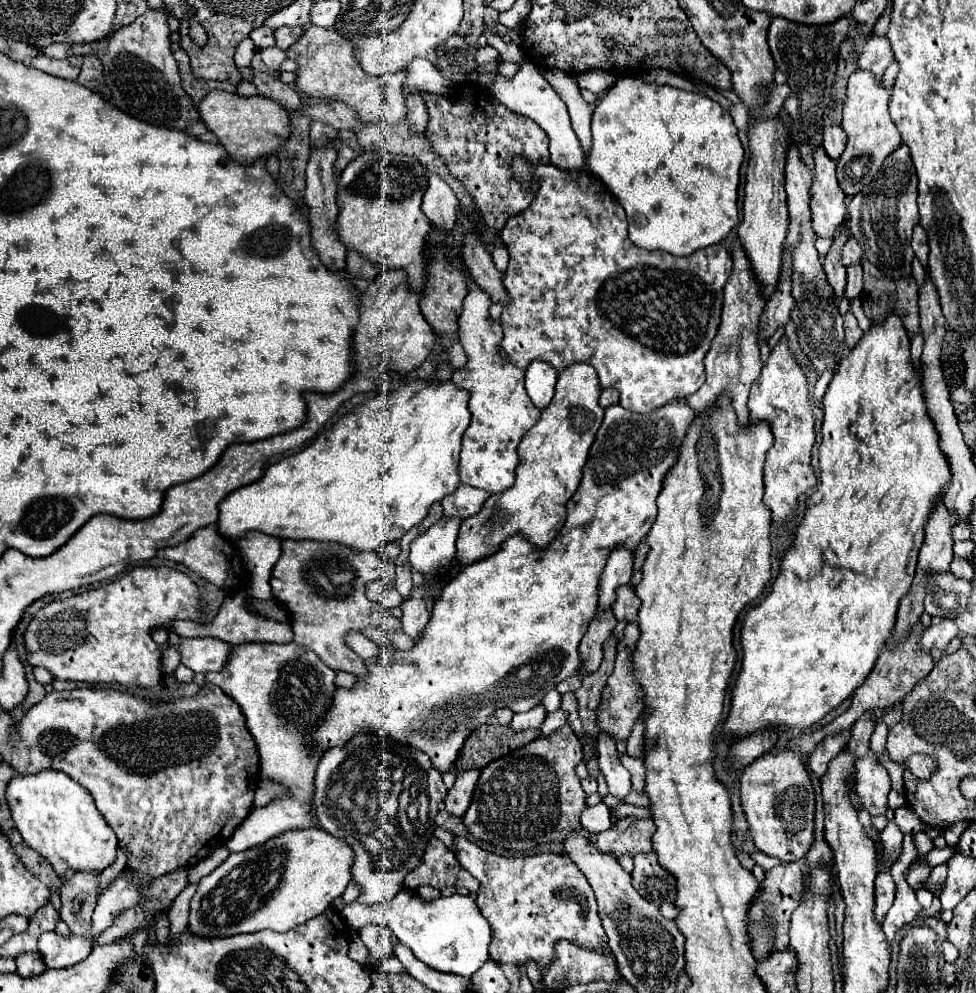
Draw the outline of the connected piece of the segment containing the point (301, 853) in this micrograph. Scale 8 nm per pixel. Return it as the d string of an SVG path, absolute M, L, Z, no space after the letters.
M319 828L281 834L263 846L229 854L221 866L201 878L191 898L187 930L199 938L227 938L265 928L287 932L321 914L343 894L351 882L349 862L353 862L349 846Z

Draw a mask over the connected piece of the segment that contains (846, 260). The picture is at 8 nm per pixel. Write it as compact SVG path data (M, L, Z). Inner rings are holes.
M849 234L847 242L841 248L841 262L843 262L843 266L851 266L853 262L859 262L861 258L863 258L863 250L861 250L859 242Z

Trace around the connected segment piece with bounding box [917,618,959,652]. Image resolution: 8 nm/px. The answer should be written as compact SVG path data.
M945 618L945 620L941 620L939 624L935 624L935 626L929 626L923 634L921 634L921 638L919 638L919 648L921 650L933 650L933 648L937 648L937 646L947 646L949 644L949 640L951 638L955 638L957 636L957 626L955 626L955 622L951 620L951 618Z

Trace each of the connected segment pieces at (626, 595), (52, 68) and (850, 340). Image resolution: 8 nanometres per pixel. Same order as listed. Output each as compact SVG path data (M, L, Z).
M621 586L617 590L617 602L613 606L613 614L621 622L637 622L637 610L639 602L631 586Z
M47 56L33 58L31 66L37 68L37 70L41 70L41 72L47 72L51 76L65 78L65 80L75 80L77 74L79 74L79 68L71 66L67 60L53 60L53 58L47 58Z
M851 310L843 314L843 322L845 322L845 342L847 342L849 348L853 348L855 342L863 336L863 332L861 332L861 328L857 324L857 318L853 316Z

